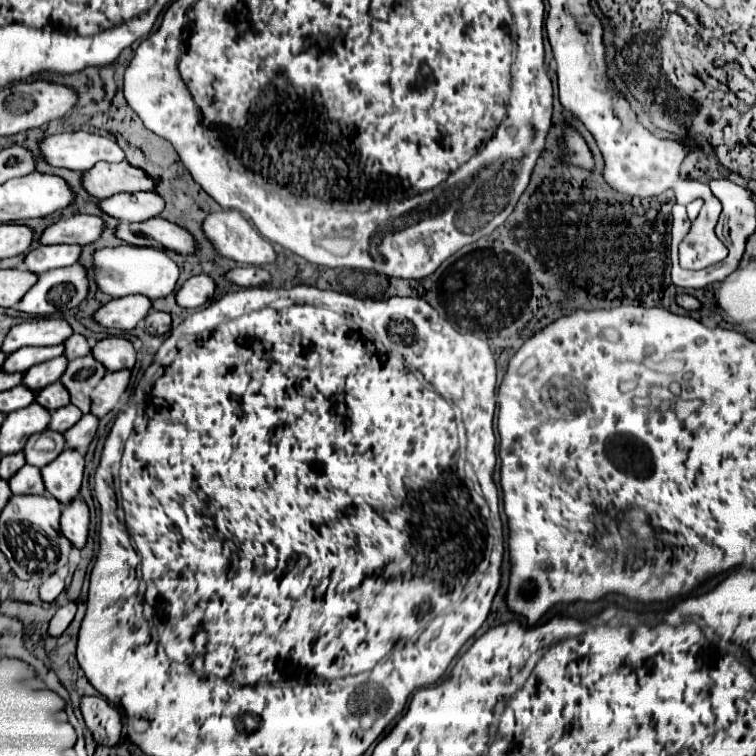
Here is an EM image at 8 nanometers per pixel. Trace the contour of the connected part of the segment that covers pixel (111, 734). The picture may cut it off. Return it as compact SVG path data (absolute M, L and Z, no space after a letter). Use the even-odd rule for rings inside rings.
M83 697L81 713L95 741L105 747L115 747L121 739L121 711L109 705L103 697Z

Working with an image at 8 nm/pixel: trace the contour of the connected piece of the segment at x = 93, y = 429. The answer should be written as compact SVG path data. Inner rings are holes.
M91 413L83 415L81 421L75 427L71 427L69 431L65 431L67 447L85 453L87 447L89 447L89 443L93 441L93 437L97 433L97 427L99 427L99 417L91 415Z

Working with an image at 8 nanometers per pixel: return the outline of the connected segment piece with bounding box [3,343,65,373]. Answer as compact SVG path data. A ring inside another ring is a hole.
M63 343L57 347L21 347L19 351L15 351L3 365L3 371L29 371L33 365L49 361L53 357L59 357L65 353Z

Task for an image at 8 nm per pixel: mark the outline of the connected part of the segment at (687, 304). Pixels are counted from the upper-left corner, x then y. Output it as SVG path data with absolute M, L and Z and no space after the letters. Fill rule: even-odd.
M677 295L677 305L681 305L687 311L697 311L701 309L701 301L693 295Z

